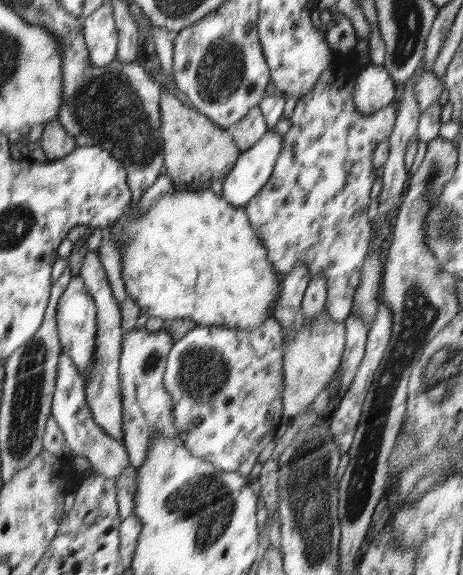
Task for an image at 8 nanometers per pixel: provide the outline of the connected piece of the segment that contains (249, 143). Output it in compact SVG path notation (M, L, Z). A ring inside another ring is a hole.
M255 106L247 112L247 115L242 120L234 124L230 130L235 145L242 153L255 146L255 143L267 133L269 128L259 106Z

